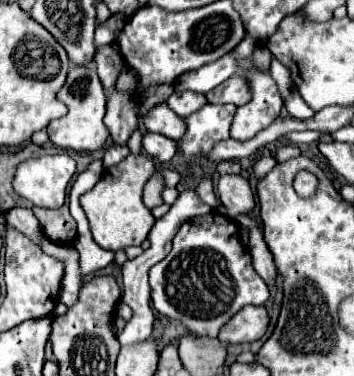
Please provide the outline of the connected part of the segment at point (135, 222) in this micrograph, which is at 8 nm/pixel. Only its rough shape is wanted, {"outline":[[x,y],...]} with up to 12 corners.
{"outline":[[129,154],[81,196],[93,240],[141,246],[155,224],[141,202],[155,172]]}

